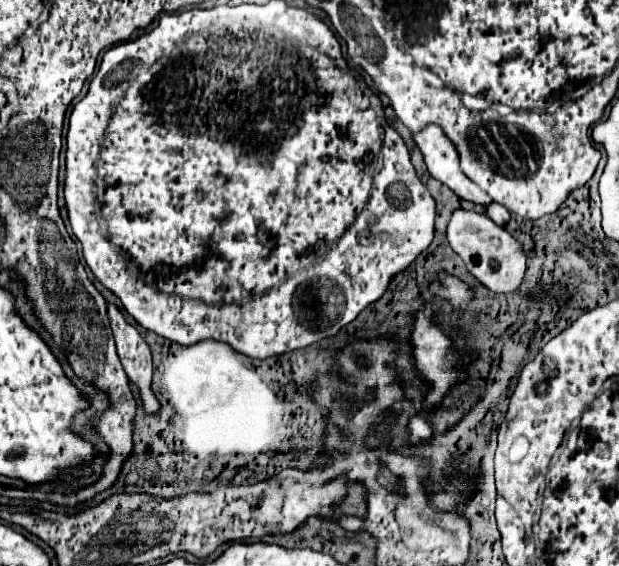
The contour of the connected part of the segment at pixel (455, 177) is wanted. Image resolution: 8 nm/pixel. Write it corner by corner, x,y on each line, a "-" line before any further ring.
429,124
423,130
413,134
413,142
421,150
425,164
429,168
429,174
449,186
459,198
469,200
479,206
489,206
493,200
487,192
483,192
477,184
473,184
459,168
459,154
453,146
453,142
445,136
445,132

